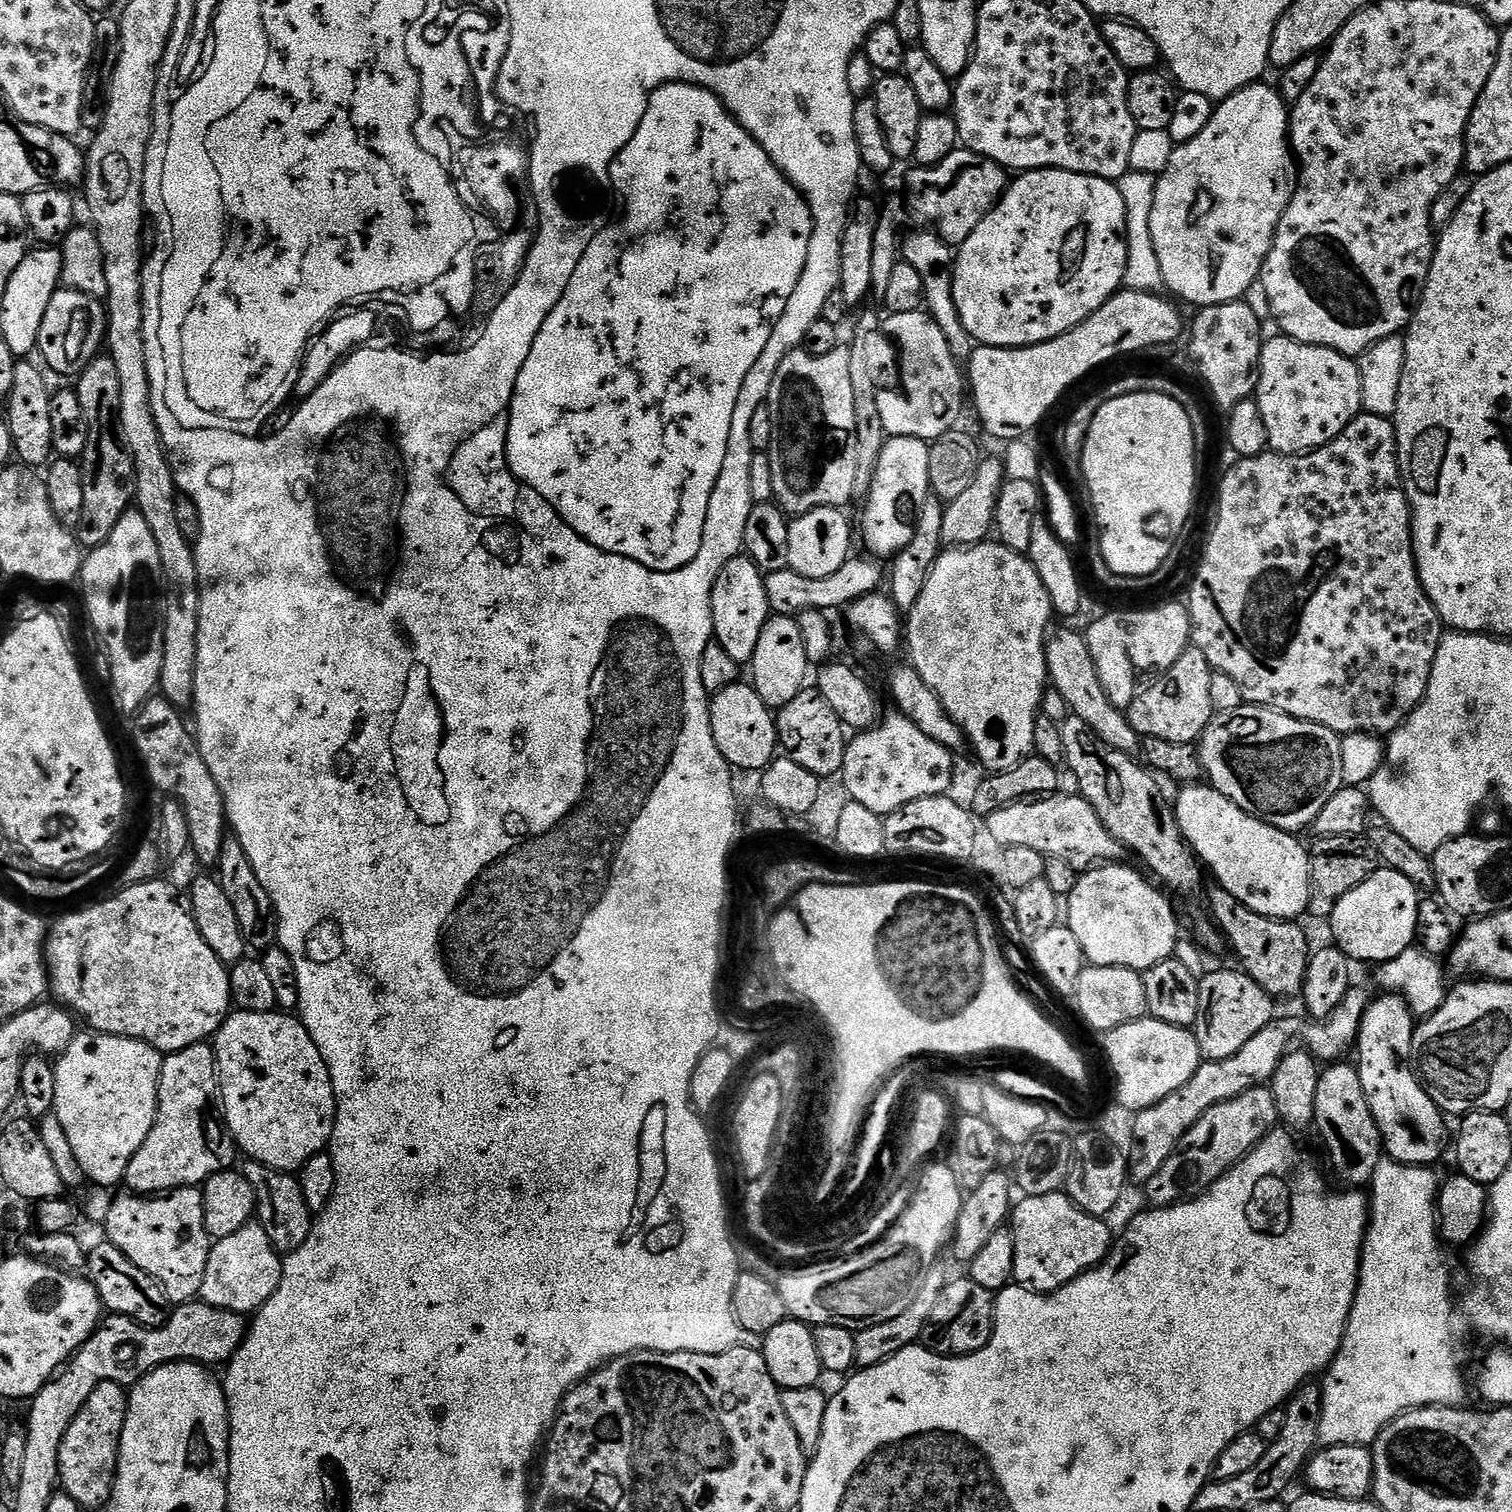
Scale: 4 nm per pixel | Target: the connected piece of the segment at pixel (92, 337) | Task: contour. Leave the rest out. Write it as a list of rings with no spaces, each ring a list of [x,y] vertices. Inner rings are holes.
[[[61,287],[50,298],[42,330],[38,334],[38,356],[47,367],[67,378],[79,377],[84,367],[101,355],[108,334],[108,310],[103,299],[82,294],[73,288]]]

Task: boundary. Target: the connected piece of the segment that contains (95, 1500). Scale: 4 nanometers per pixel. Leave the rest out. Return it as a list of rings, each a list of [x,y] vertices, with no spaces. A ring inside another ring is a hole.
[[[107,1380],[90,1394],[86,1406],[74,1418],[70,1430],[66,1430],[66,1438],[62,1438],[62,1450],[58,1454],[60,1463],[59,1487],[63,1495],[74,1498],[74,1502],[81,1504],[85,1510],[92,1508],[103,1509],[112,1499],[112,1487],[116,1484],[116,1459],[120,1456],[120,1439],[128,1413],[128,1392],[125,1385],[115,1384]]]

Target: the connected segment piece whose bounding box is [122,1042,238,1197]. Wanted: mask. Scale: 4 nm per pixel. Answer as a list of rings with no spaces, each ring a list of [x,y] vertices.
[[[205,1042],[167,1053],[160,1065],[156,1121],[142,1150],[130,1158],[123,1187],[137,1196],[151,1197],[180,1188],[200,1188],[214,1174],[229,1171],[236,1156],[236,1141],[228,1133],[218,1099],[215,1047]]]

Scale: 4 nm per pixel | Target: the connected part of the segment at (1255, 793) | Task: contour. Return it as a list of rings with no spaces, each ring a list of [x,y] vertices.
[[[1241,706],[1233,713],[1216,712],[1213,715],[1212,721],[1208,724],[1208,729],[1200,737],[1198,747],[1200,750],[1200,761],[1204,767],[1204,776],[1211,787],[1218,789],[1223,796],[1230,798],[1230,802],[1234,802],[1242,810],[1246,810],[1248,816],[1258,818],[1262,822],[1266,822],[1283,832],[1300,834],[1303,828],[1305,831],[1305,829],[1312,825],[1314,818],[1318,818],[1318,814],[1322,814],[1322,806],[1326,806],[1326,802],[1330,802],[1330,798],[1334,798],[1334,794],[1338,794],[1338,790],[1345,787],[1346,781],[1344,779],[1344,771],[1342,770],[1341,743],[1341,737],[1337,736],[1335,732],[1326,730],[1326,726],[1318,726],[1314,722],[1306,722],[1305,720],[1299,720],[1281,712],[1275,712],[1273,708]]]

